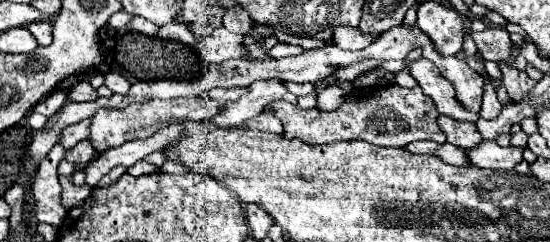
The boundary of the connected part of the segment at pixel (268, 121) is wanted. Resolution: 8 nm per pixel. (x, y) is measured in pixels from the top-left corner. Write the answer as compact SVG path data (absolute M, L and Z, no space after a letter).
M265 108L259 116L255 116L253 120L245 122L247 128L259 130L259 132L271 132L271 134L283 134L281 128L281 120L277 120L277 116L273 116L273 112L269 112L269 108Z

